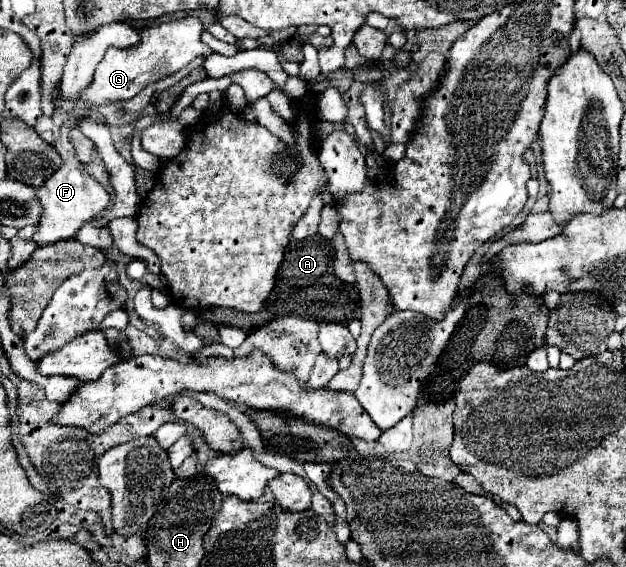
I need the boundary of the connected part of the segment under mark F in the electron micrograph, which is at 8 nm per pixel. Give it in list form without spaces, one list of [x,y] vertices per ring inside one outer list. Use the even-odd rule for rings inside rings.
[[[62,110],[54,112],[54,128],[52,128],[52,148],[60,154],[62,158],[62,166],[44,182],[44,186],[36,188],[36,200],[42,206],[42,214],[38,220],[38,230],[32,236],[32,240],[38,246],[46,246],[46,244],[54,244],[60,238],[68,240],[72,238],[88,220],[92,220],[96,214],[100,214],[102,210],[106,210],[110,196],[104,190],[104,186],[100,186],[100,182],[96,182],[94,178],[90,178],[82,164],[78,162],[72,144],[68,142],[68,130],[72,130],[76,126],[76,120],[68,114],[64,114]]]

